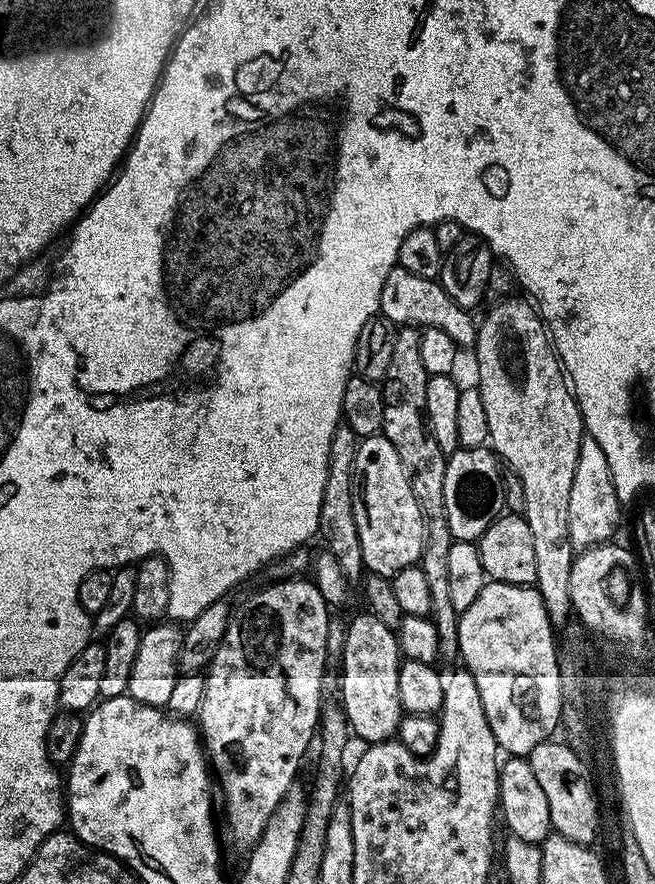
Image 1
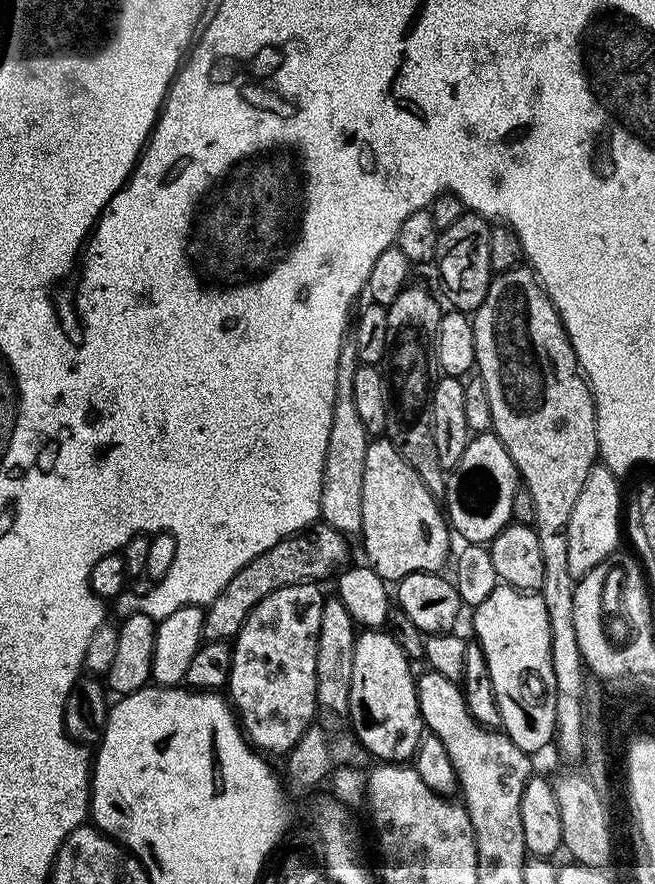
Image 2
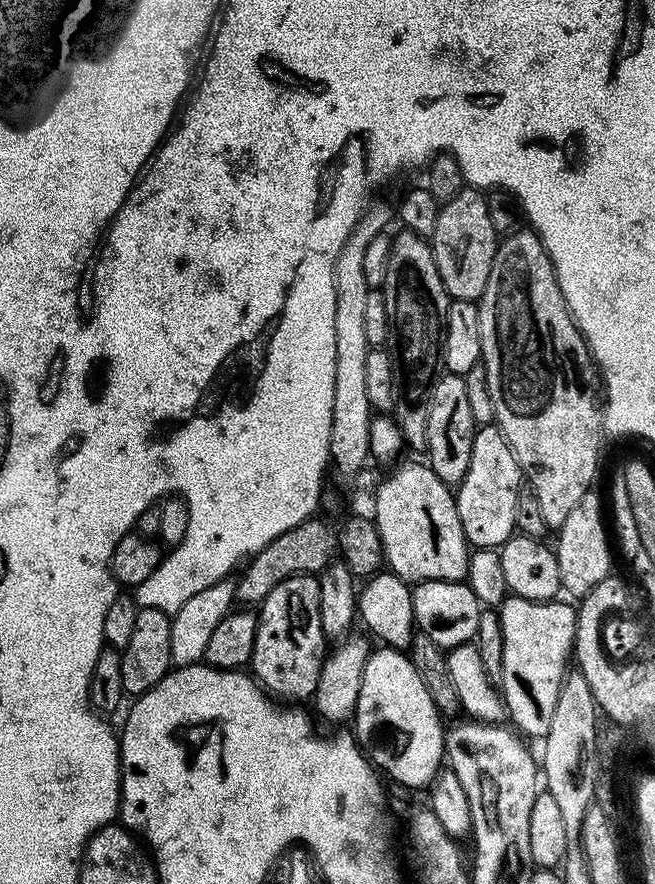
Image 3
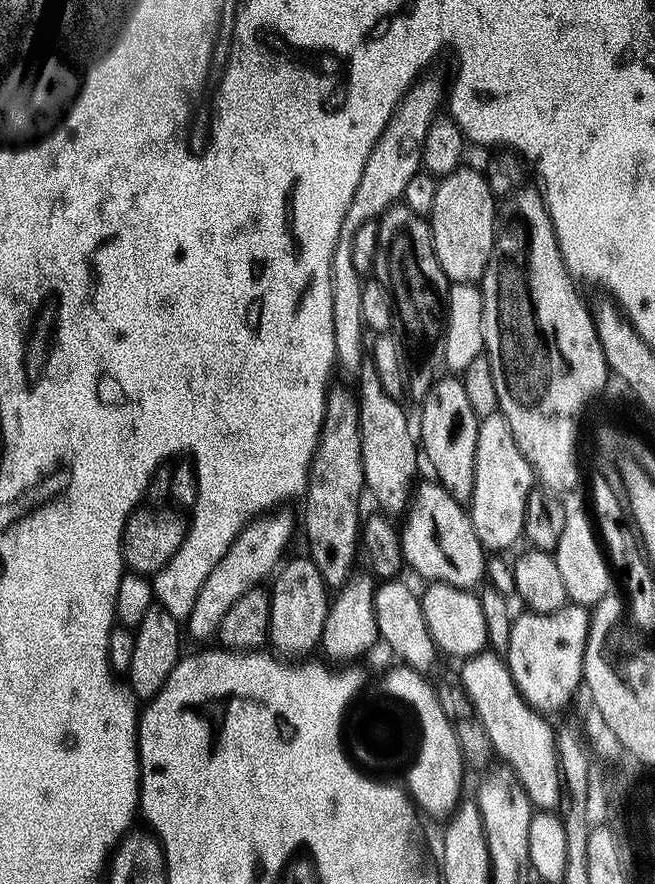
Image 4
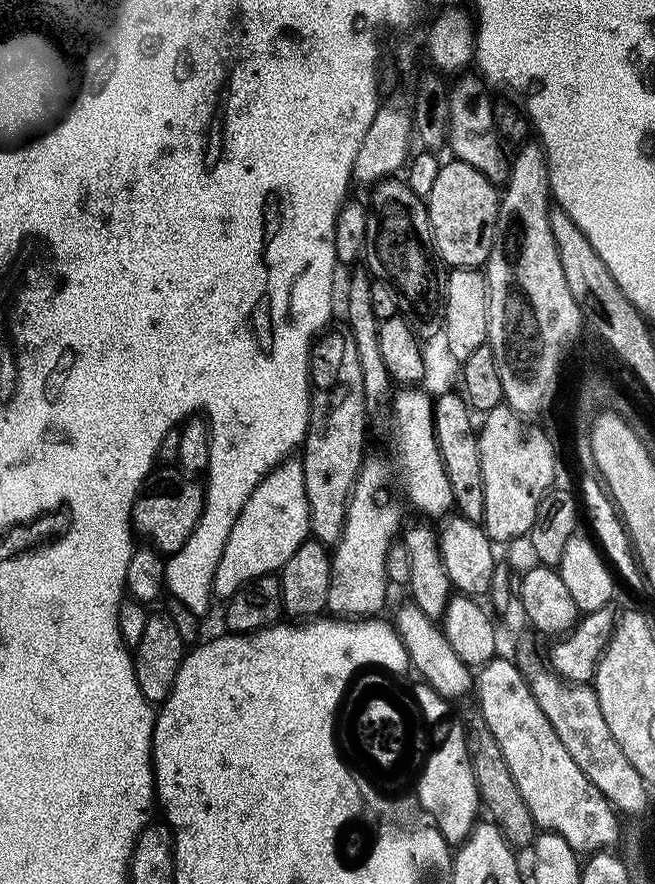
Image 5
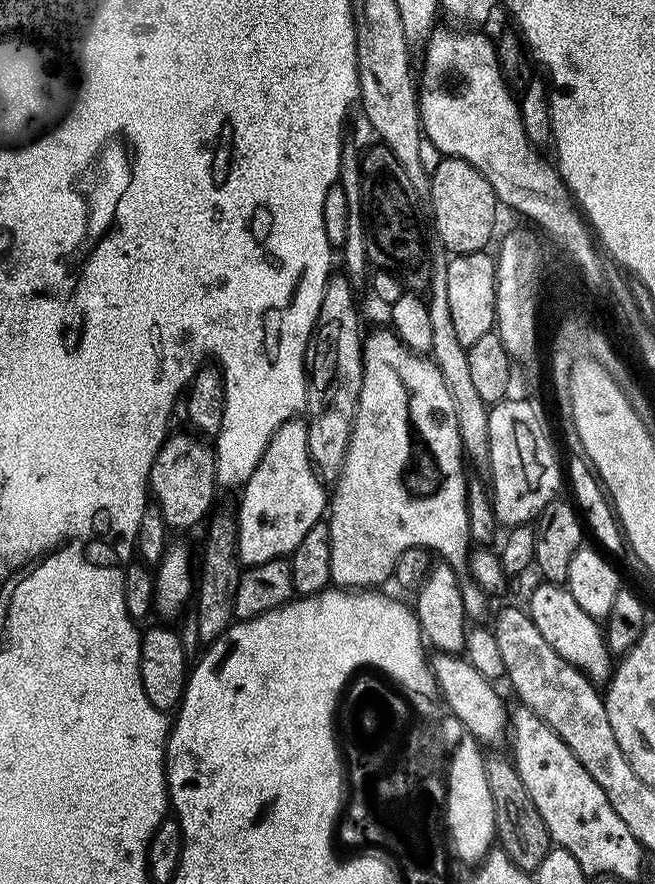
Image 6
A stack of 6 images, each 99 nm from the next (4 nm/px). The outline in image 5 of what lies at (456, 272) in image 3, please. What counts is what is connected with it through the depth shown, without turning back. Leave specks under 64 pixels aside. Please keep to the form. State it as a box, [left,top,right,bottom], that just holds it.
[426,158,501,269]

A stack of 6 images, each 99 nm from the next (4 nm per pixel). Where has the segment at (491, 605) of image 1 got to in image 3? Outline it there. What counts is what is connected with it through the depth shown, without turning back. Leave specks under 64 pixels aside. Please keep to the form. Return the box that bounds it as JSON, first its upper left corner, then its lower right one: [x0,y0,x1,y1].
[498,595,577,737]

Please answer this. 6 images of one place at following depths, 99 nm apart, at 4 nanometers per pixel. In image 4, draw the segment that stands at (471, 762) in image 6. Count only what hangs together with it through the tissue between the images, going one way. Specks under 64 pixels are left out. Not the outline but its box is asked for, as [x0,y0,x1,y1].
[387,666,466,818]

